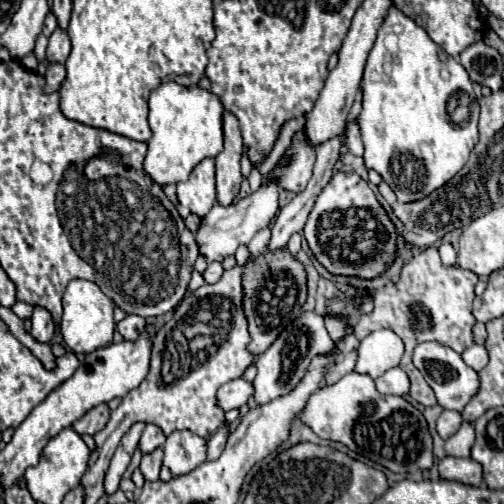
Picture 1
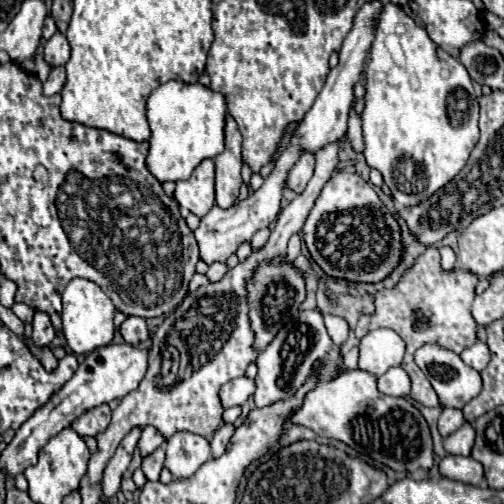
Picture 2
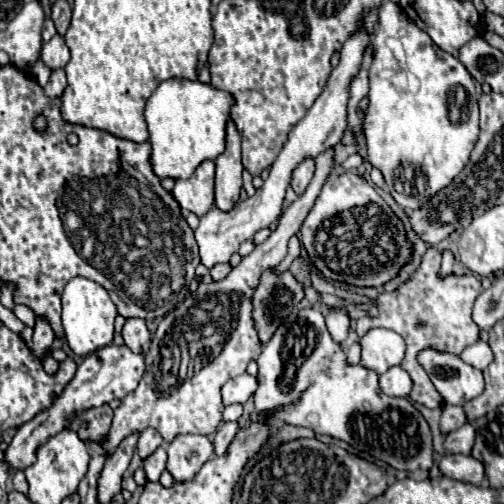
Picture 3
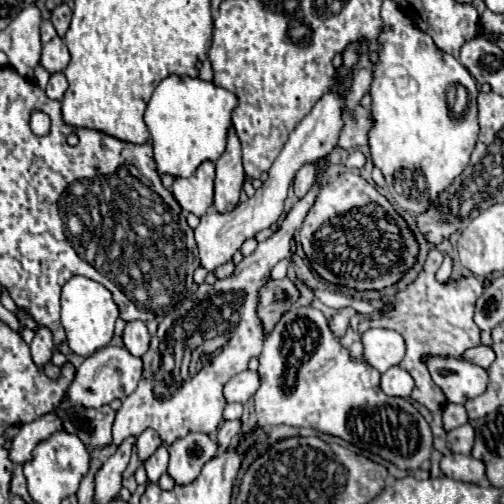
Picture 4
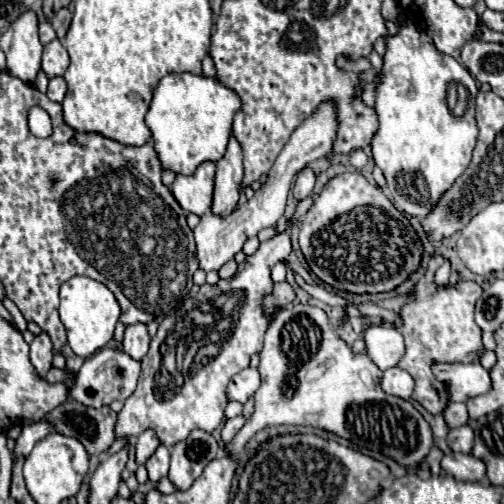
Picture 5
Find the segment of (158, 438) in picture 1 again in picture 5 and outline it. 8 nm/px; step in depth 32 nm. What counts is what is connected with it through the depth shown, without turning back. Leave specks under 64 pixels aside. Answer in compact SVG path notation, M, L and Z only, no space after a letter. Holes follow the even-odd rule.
M152 430L142 432L136 440L136 464L144 464L158 446L160 446L160 440L156 438L156 434Z

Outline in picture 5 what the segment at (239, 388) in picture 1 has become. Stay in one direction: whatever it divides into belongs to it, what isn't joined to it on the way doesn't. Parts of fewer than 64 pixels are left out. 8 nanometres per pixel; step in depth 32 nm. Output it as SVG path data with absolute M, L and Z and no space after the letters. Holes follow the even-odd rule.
M248 366L244 368L242 372L238 372L236 376L232 376L230 384L228 384L228 398L230 400L236 400L236 402L246 402L260 386L260 374L258 374L258 368L254 366Z

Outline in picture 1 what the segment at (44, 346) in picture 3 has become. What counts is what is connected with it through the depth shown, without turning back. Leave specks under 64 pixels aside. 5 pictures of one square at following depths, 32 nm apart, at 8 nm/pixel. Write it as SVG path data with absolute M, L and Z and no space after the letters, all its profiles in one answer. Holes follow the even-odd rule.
M36 306L36 308L34 308L34 314L32 314L32 332L30 332L30 334L34 336L34 340L46 344L46 342L52 340L54 330L56 330L56 326L54 326L54 322L52 322L50 312Z

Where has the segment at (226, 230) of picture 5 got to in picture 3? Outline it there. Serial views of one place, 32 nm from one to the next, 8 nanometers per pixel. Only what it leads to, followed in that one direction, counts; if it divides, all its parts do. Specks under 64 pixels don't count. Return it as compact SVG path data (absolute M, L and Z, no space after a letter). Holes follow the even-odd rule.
M364 32L354 34L350 40L346 40L342 52L340 52L340 64L332 70L332 76L328 80L328 86L320 94L320 98L314 102L314 106L308 110L308 114L292 128L288 142L284 144L282 152L274 160L270 168L270 176L264 180L262 188L256 190L256 194L244 202L238 202L230 212L220 212L218 208L212 208L200 218L200 226L194 230L196 242L200 246L200 260L206 268L214 268L216 264L224 264L230 260L234 252L238 252L240 244L248 238L252 238L258 230L270 228L270 224L276 224L282 212L282 202L286 196L286 188L290 186L292 172L294 168L306 160L306 158L316 158L320 152L326 152L328 148L334 148L342 132L346 128L346 102L348 102L348 88L356 72L360 70L362 64L362 54L368 46L370 38Z

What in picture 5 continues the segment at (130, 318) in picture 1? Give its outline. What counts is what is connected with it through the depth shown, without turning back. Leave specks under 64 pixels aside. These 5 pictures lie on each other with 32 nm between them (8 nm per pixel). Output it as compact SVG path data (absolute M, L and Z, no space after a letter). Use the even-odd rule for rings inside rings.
M144 324L126 326L122 350L128 352L128 356L132 356L134 360L142 360L148 352L148 344L150 344L150 336L148 336L148 330Z

